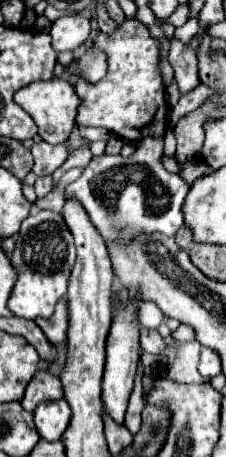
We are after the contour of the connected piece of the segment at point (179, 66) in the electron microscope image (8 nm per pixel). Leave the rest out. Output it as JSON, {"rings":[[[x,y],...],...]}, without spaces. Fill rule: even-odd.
{"rings":[[[200,34],[195,35],[189,45],[171,39],[169,61],[175,69],[175,81],[181,93],[189,93],[199,85],[197,49],[200,42]]]}

